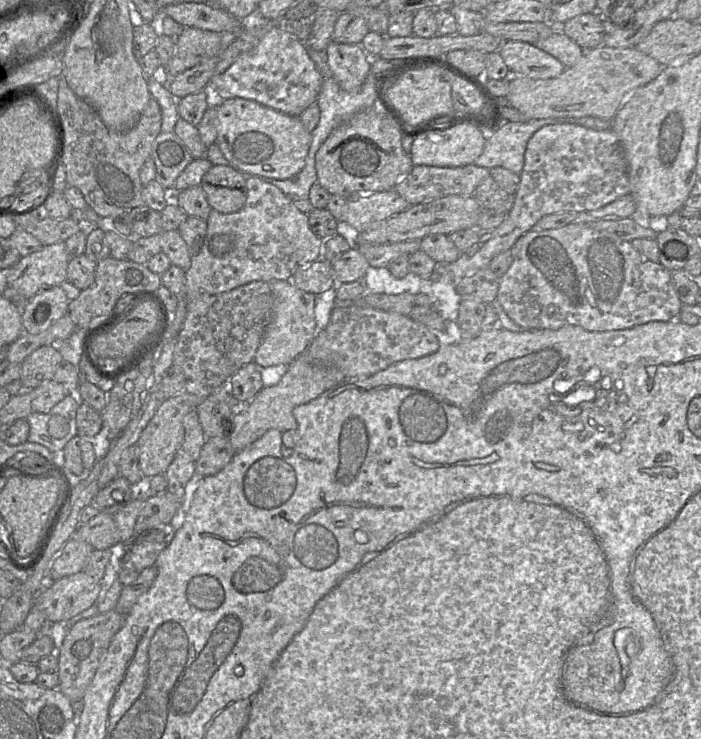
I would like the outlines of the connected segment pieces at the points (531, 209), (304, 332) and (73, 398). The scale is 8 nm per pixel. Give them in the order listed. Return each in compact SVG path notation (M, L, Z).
M569 123L541 127L527 141L519 177L512 208L503 222L493 230L481 232L479 241L469 251L461 253L456 261L438 264L432 276L449 275L456 283L471 273L489 267L496 255L510 250L543 216L596 210L630 194L628 164L611 128L594 130Z
M275 279L265 282L269 282L271 285L273 310L254 356L254 362L263 368L278 364L290 365L301 353L306 351L318 332L314 314L316 295L298 289L291 280Z
M70 393L62 401L57 403L48 413L31 412L26 418L30 426L27 441L43 445L54 454L62 453L65 445L73 437L78 435L76 412L79 404L80 401L75 393Z

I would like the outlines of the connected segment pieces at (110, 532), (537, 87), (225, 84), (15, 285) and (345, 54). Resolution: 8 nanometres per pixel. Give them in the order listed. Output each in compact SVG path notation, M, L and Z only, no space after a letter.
M99 513L86 524L79 525L75 535L90 544L94 550L110 549L119 543L113 515L105 513Z
M601 45L585 50L581 59L556 78L531 79L510 76L505 100L527 120L593 116L612 120L622 98L632 97L634 91L654 80L664 67L635 47L614 48Z
M273 27L263 34L254 49L239 55L222 74L213 76L207 88L222 99L234 97L250 99L288 115L300 116L307 107L317 102L321 84L322 76L303 41L293 33Z
M64 242L43 246L20 257L9 269L7 287L15 289L24 299L31 299L40 290L60 286L66 280L69 257Z
M331 41L325 49L332 76L339 87L357 93L371 68L371 58L361 45Z

